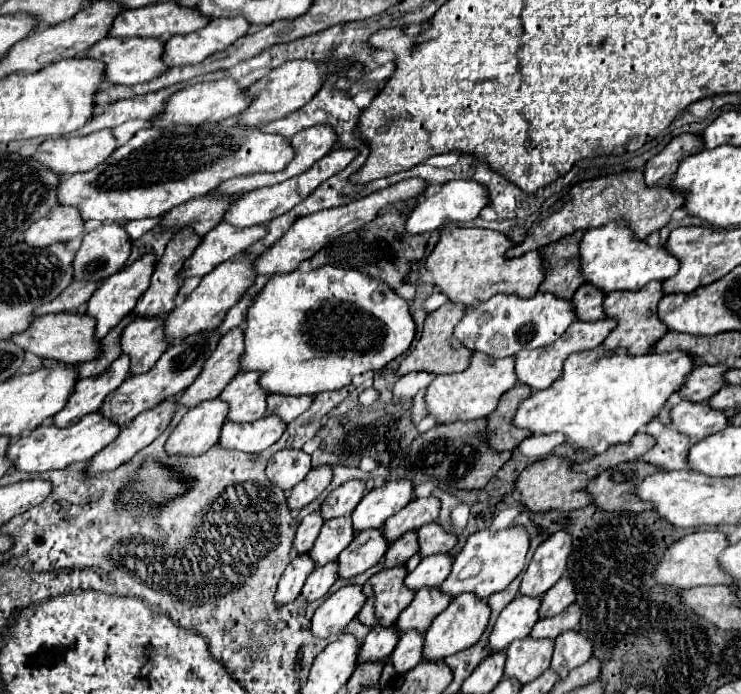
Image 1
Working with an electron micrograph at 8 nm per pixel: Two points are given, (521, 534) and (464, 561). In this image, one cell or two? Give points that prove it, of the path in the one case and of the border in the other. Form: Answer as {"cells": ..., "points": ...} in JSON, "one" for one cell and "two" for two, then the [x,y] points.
{"cells":"one","points":[[480,538],[469,549]]}

